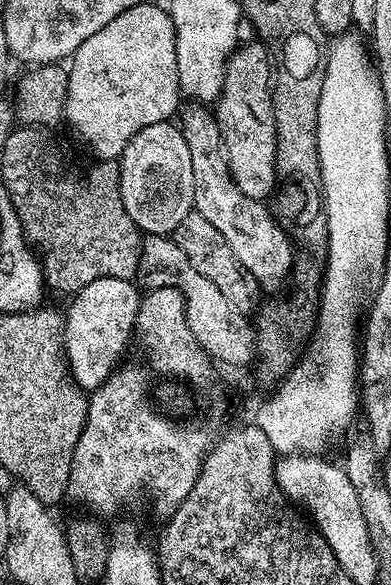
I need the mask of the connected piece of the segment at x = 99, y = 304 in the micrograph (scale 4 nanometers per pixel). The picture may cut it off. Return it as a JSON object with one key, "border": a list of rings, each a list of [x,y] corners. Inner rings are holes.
{"border":[[[126,277],[93,279],[93,283],[85,283],[85,287],[70,298],[71,306],[65,309],[63,348],[71,378],[84,391],[93,391],[104,385],[120,368],[122,361],[119,360],[127,344],[132,344],[141,296],[141,289],[135,283]]]}

